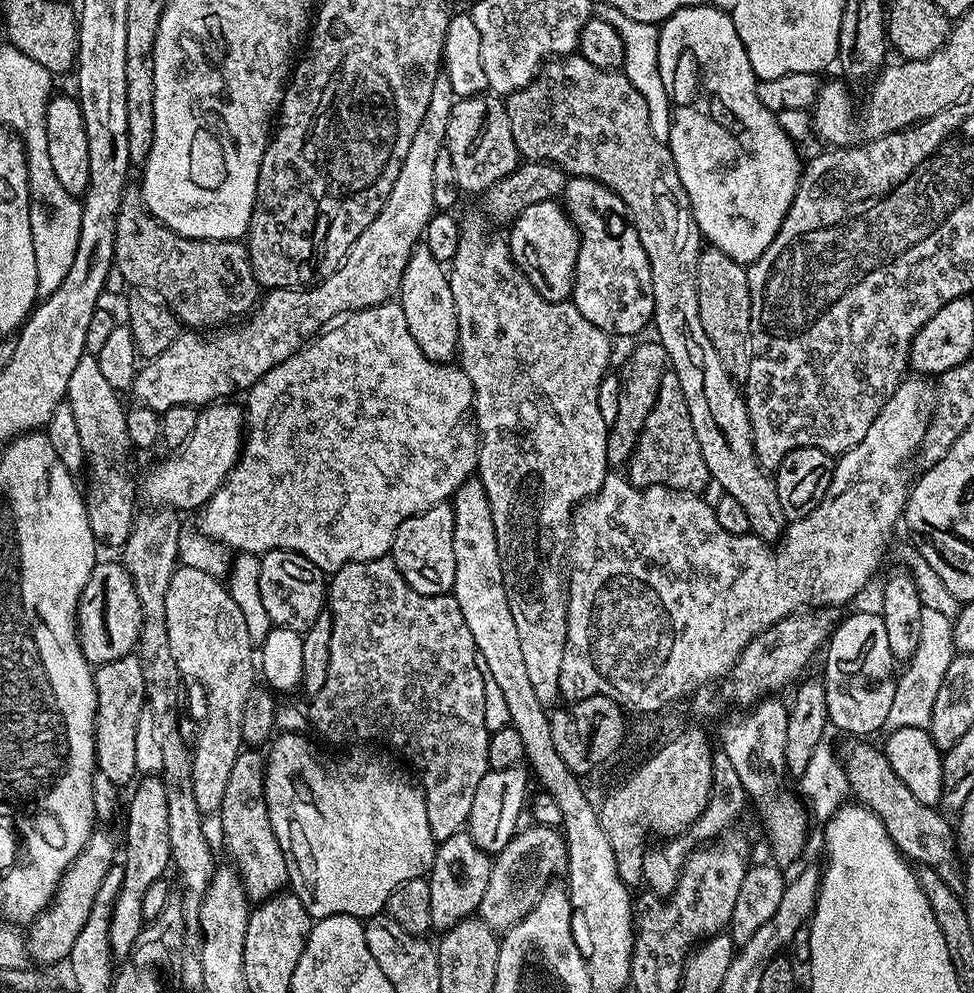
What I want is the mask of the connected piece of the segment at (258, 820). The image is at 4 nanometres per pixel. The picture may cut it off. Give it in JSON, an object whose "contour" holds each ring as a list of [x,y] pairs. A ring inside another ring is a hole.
{"contour":[[[237,759],[228,779],[222,784],[224,793],[220,796],[220,832],[224,835],[224,848],[229,858],[236,863],[235,871],[243,884],[244,895],[249,901],[265,902],[285,891],[288,884],[288,860],[278,846],[278,838],[270,826],[268,808],[264,805],[264,773],[261,765],[244,759]]]}

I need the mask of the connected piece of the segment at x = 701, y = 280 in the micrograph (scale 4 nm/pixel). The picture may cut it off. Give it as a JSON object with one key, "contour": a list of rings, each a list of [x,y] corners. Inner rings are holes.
{"contour":[[[705,249],[697,261],[696,288],[699,290],[699,320],[715,352],[725,368],[743,369],[751,360],[748,343],[752,331],[752,299],[747,269],[725,252]]]}

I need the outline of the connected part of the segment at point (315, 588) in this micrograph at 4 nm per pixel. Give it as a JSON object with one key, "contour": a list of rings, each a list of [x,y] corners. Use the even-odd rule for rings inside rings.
{"contour":[[[287,550],[265,552],[260,556],[260,593],[262,606],[266,606],[266,614],[270,614],[273,625],[303,634],[310,626],[314,626],[314,618],[318,618],[320,611],[325,609],[326,576],[318,566],[314,566],[314,562],[296,552]]]}

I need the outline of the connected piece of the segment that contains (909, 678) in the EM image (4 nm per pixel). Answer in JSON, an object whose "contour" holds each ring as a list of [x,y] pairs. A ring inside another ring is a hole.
{"contour":[[[924,607],[922,610],[922,630],[918,630],[918,650],[912,656],[910,667],[906,676],[900,676],[896,693],[894,694],[894,702],[890,706],[890,714],[888,715],[887,727],[905,728],[906,726],[914,726],[915,728],[931,729],[932,715],[934,714],[934,698],[938,698],[938,690],[942,690],[942,678],[946,678],[946,670],[950,670],[950,662],[954,655],[952,646],[952,621],[953,618],[946,617],[941,611],[932,610]]]}

